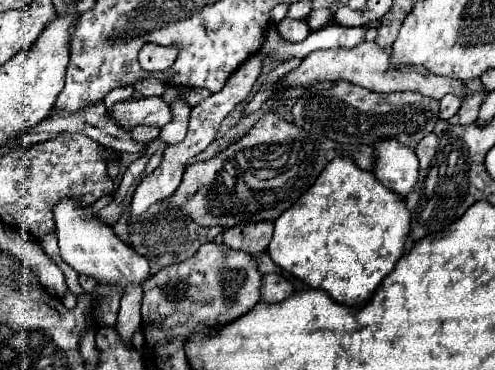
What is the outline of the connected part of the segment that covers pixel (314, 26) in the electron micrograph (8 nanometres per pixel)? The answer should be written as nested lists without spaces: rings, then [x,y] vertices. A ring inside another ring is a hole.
[[[319,8],[319,10],[311,10],[309,16],[306,16],[307,24],[310,31],[318,30],[331,22],[331,16],[329,16],[329,10],[325,8]]]

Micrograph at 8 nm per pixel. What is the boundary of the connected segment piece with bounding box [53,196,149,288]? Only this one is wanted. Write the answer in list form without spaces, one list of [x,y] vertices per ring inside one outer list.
[[[67,196],[59,200],[53,208],[55,214],[55,234],[59,240],[61,258],[75,268],[79,274],[93,276],[99,284],[119,284],[127,288],[131,282],[143,282],[149,278],[149,264],[143,256],[139,256],[133,248],[125,246],[113,232],[111,226],[101,222],[95,214],[85,212],[87,206],[75,196]]]

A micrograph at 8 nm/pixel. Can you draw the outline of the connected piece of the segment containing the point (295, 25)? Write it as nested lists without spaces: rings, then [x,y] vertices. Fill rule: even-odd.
[[[285,18],[277,24],[277,32],[283,40],[287,42],[301,42],[307,38],[309,34],[309,28],[303,20],[291,20],[291,18]]]

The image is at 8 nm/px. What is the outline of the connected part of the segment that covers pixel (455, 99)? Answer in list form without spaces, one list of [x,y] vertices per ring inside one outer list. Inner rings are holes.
[[[455,94],[443,96],[443,98],[441,98],[441,118],[443,118],[443,120],[449,120],[451,116],[457,114],[459,106],[461,106],[461,98],[459,98],[459,96],[455,96]]]

